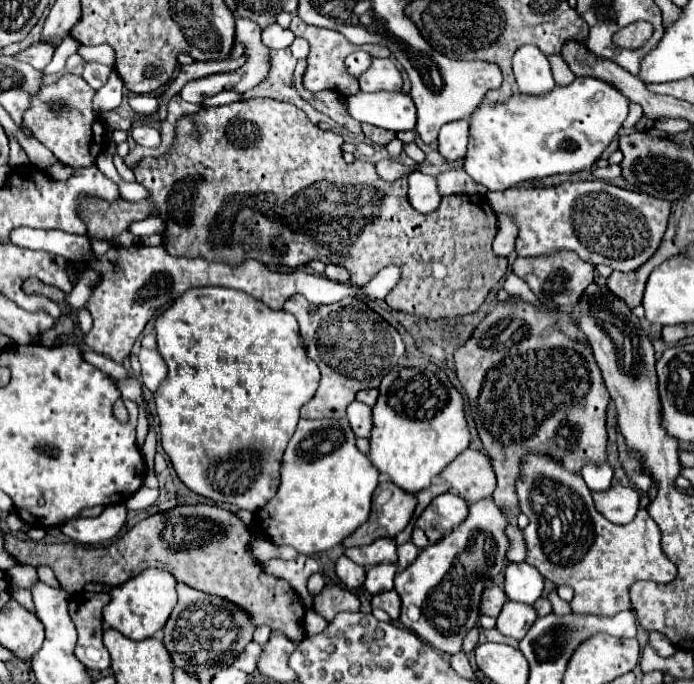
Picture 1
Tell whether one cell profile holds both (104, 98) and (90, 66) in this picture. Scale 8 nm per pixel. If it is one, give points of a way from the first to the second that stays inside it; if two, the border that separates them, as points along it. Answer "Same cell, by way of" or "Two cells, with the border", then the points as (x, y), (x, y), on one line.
Two cells, with the border (96, 90), (102, 89), (107, 84), (107, 81), (109, 80), (109, 75), (111, 75), (111, 73), (114, 70)

